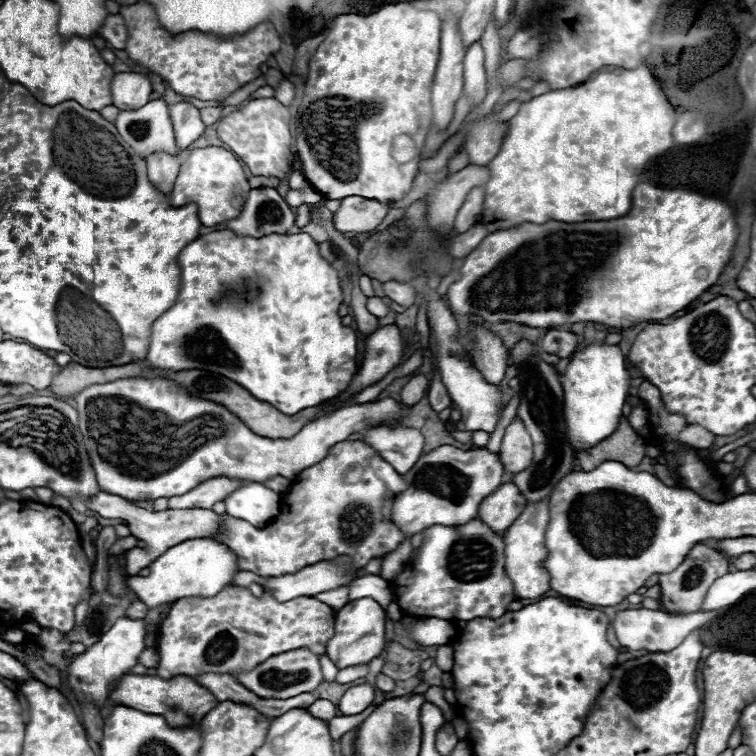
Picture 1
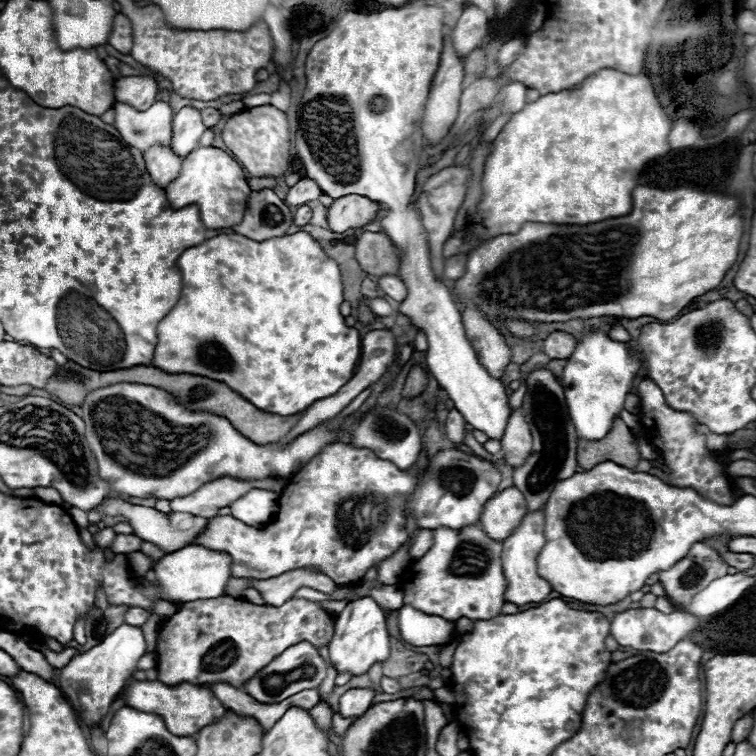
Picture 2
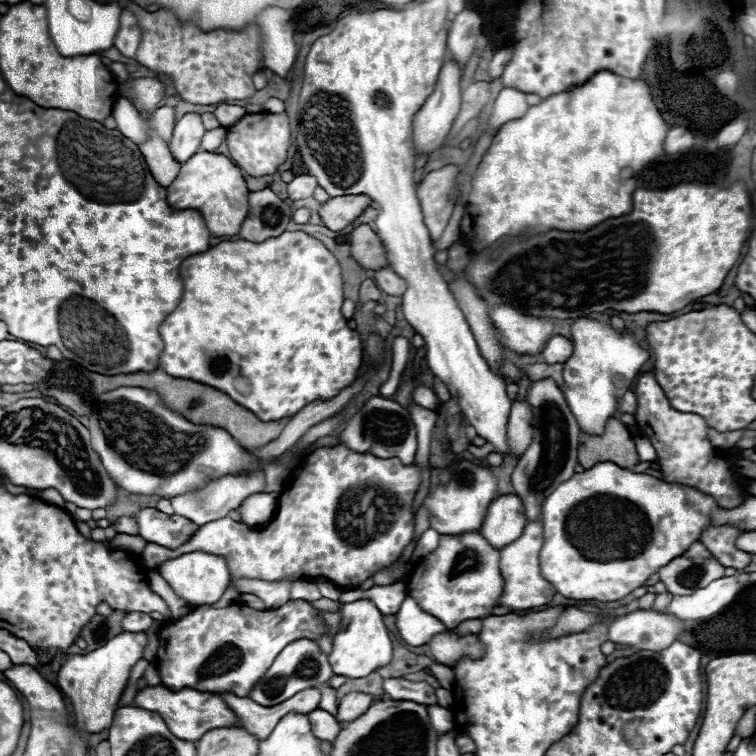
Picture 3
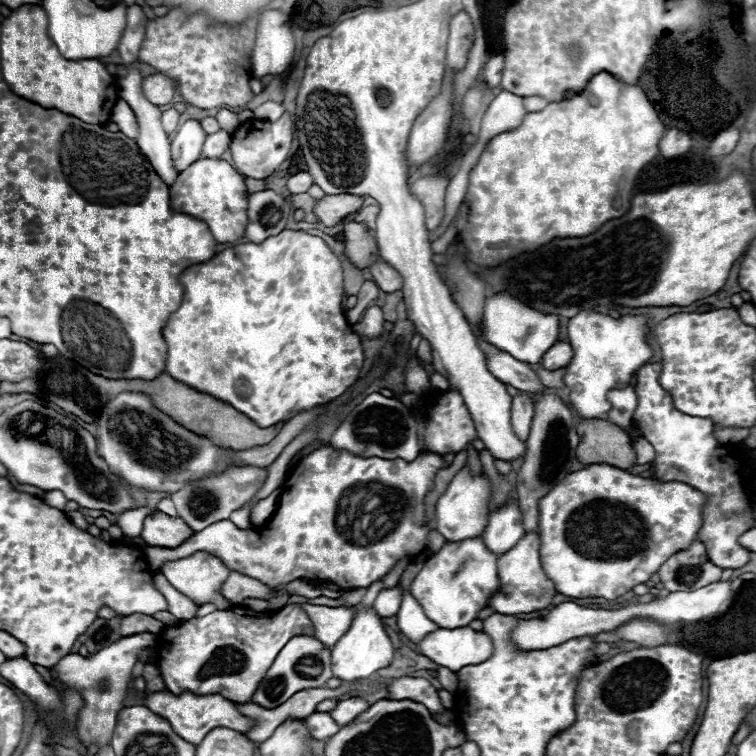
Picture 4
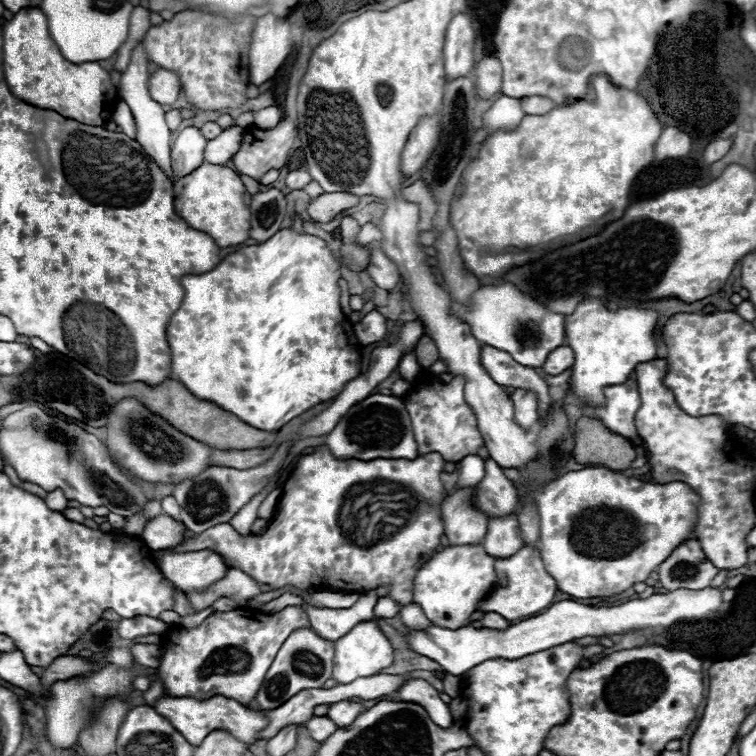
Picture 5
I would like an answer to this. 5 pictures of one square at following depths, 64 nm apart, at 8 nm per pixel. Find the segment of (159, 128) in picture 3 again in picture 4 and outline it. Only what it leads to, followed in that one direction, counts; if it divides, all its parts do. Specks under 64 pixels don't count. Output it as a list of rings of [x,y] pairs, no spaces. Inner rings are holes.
[[[168,108],[162,112],[162,126],[166,130],[166,134],[172,134],[178,126],[178,112],[174,108]]]

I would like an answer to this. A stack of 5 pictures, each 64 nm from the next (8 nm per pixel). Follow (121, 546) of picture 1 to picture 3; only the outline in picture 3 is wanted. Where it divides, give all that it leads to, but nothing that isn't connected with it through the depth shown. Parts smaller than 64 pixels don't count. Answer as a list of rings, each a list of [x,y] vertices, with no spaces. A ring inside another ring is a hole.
[[[117,534],[110,542],[110,547],[130,553],[140,554],[147,542],[140,536]]]

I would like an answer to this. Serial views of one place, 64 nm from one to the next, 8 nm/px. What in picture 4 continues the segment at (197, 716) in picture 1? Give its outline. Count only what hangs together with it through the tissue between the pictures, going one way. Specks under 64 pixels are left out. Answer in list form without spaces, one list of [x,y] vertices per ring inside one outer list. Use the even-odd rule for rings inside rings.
[[[160,690],[160,692],[152,692],[148,696],[144,696],[144,706],[150,708],[152,712],[156,712],[158,716],[162,716],[164,720],[170,722],[170,728],[184,738],[186,742],[198,746],[202,742],[202,738],[214,730],[214,728],[230,728],[236,730],[240,734],[246,734],[248,728],[252,726],[252,720],[248,720],[246,716],[242,716],[236,706],[226,700],[220,694],[210,694],[210,696],[198,696],[194,692],[182,692],[182,694],[172,694],[168,690]]]

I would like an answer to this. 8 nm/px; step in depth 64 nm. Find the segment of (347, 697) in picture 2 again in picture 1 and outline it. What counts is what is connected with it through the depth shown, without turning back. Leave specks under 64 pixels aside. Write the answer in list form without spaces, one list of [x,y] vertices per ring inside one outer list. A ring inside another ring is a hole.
[[[358,684],[346,690],[346,694],[340,698],[338,710],[344,716],[352,716],[352,714],[360,714],[364,712],[372,702],[374,702],[376,690],[370,684]]]

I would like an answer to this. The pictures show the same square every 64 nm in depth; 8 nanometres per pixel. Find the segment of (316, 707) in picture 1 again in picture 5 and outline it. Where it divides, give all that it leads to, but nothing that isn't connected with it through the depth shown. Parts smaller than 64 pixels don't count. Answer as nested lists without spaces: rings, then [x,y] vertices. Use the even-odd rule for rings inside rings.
[[[312,716],[310,720],[304,722],[304,726],[316,742],[324,742],[332,732],[338,730],[338,726],[328,716]]]

